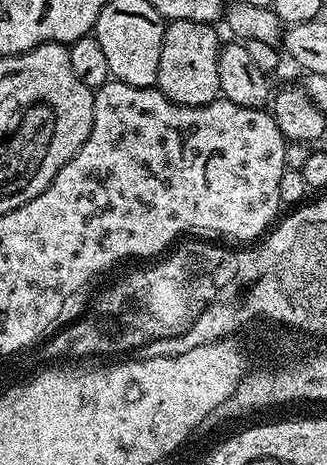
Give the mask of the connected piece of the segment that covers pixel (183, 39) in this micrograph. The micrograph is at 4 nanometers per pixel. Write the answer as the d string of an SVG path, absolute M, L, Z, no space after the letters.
M170 21L165 24L162 35L162 55L158 55L158 75L155 88L165 93L169 99L179 105L205 105L221 96L220 76L218 75L218 59L222 48L222 40L216 34L217 26L206 21Z

